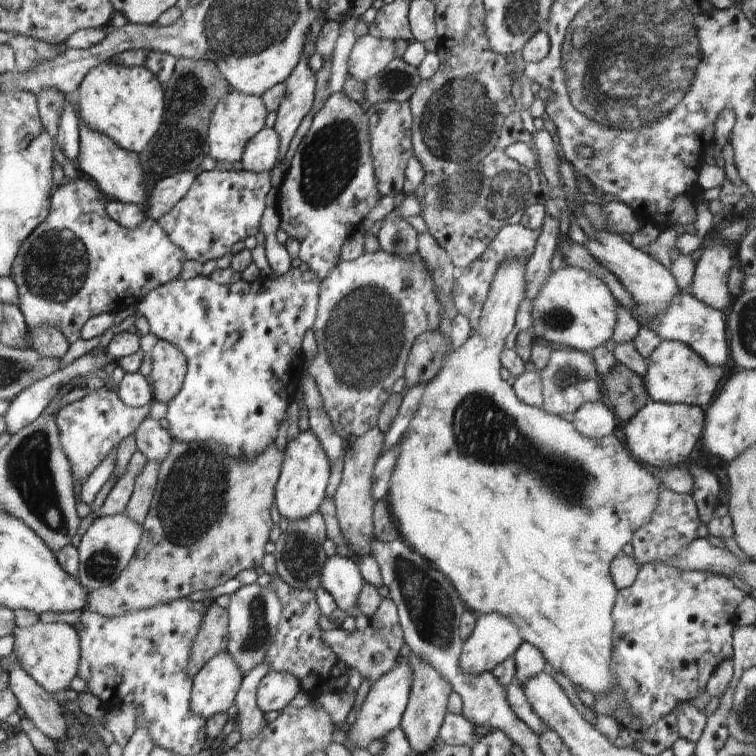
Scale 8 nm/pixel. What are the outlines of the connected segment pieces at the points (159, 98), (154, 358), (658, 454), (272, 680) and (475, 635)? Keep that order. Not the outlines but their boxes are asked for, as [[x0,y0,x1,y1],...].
[[76,60,164,154],[148,339,188,405],[624,400,704,470],[257,671,301,713],[458,613,523,676]]

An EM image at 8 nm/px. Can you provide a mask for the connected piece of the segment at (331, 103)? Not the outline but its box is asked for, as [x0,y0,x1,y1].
[279,90,382,280]

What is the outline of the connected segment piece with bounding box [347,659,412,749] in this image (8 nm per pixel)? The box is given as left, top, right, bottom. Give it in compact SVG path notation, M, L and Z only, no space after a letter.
M408 659L398 661L392 670L376 680L364 698L354 724L347 726L348 743L354 748L367 749L374 740L383 740L388 736L388 732L400 727L402 716L409 702L411 683L412 670L410 670Z

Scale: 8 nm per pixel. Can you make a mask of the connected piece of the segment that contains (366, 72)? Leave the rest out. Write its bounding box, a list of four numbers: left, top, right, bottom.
[348,34,396,82]

